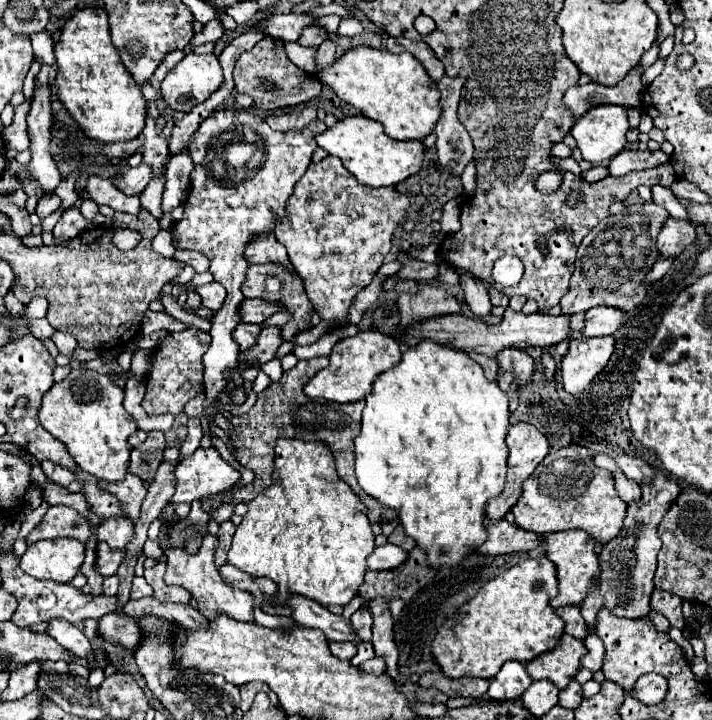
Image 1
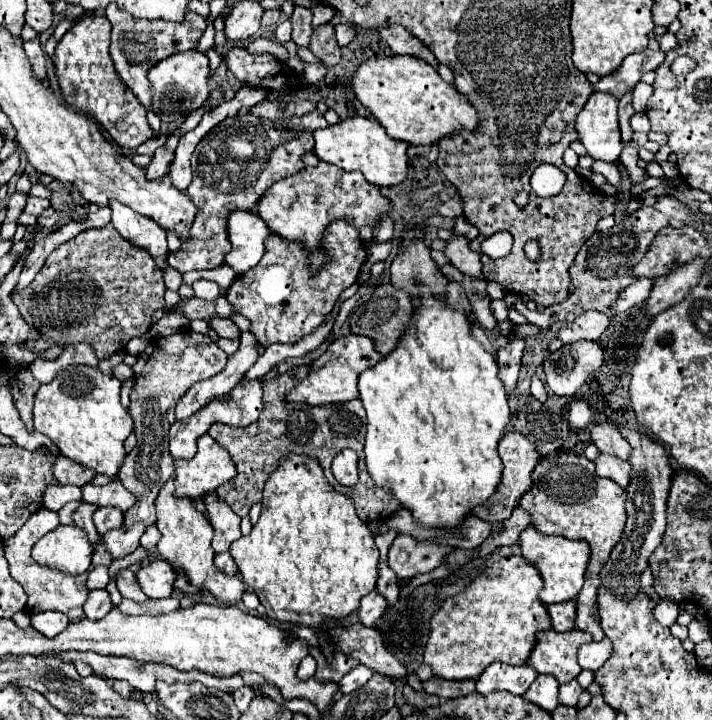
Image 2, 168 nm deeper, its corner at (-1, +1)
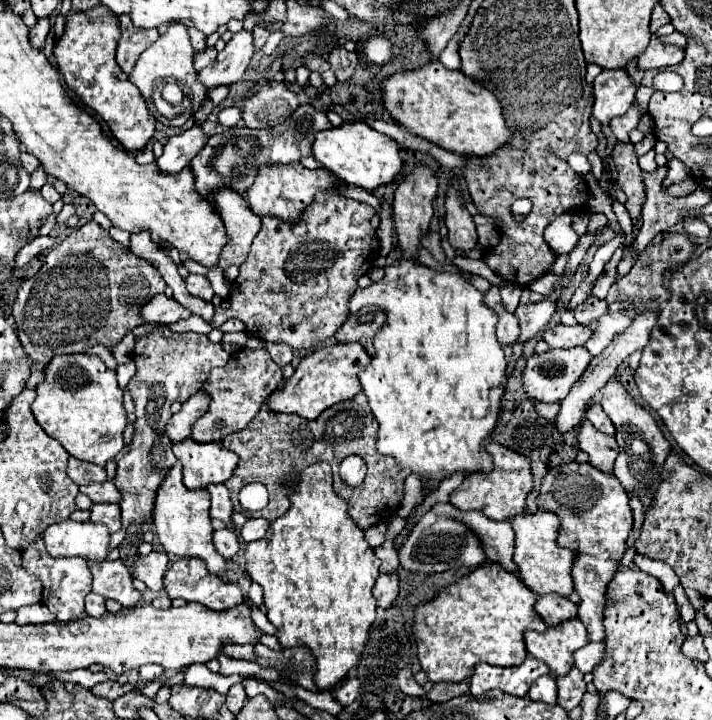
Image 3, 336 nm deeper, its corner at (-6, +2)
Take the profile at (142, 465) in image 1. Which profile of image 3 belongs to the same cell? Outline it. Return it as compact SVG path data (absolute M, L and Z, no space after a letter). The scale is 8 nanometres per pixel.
M162 326L160 330L154 330L152 334L140 336L136 338L136 348L132 354L132 360L136 362L136 374L132 376L128 388L130 394L134 398L136 404L136 432L132 438L132 450L128 454L124 454L122 458L118 458L118 470L116 470L116 478L114 484L118 486L118 490L122 492L122 500L120 500L120 508L122 508L122 530L128 528L136 528L134 534L130 534L128 544L130 546L138 546L140 540L140 530L142 526L152 522L152 510L154 510L154 502L156 502L156 490L162 484L162 480L166 478L168 470L176 464L176 458L172 454L172 440L166 438L166 422L170 420L172 412L170 412L170 404L172 402L184 402L186 398L190 398L192 394L196 394L202 388L202 382L206 382L208 374L212 368L218 366L226 366L226 362L230 360L230 354L224 350L222 344L214 344L208 340L206 334L196 334L196 332L172 332L170 328Z

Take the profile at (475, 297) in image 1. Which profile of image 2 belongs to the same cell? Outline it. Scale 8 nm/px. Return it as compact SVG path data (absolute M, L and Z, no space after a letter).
M453 233L447 241L445 247L445 255L449 257L449 261L465 275L477 275L483 279L481 275L481 255L471 251L469 247L469 239L465 235L457 235Z

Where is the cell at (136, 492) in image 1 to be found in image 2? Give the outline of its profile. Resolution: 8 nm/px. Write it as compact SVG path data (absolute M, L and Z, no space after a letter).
M113 479L109 485L103 487L85 485L81 487L81 493L83 493L83 501L91 505L99 505L99 507L111 505L121 511L129 511L129 507L133 507L133 495L129 495L129 491L121 487L119 479Z

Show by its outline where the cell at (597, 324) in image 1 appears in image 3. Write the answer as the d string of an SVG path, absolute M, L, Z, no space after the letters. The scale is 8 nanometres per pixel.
M558 324L546 330L542 338L550 344L550 348L574 348L574 346L584 346L590 334L592 334L592 328L584 324L576 324L576 326Z

